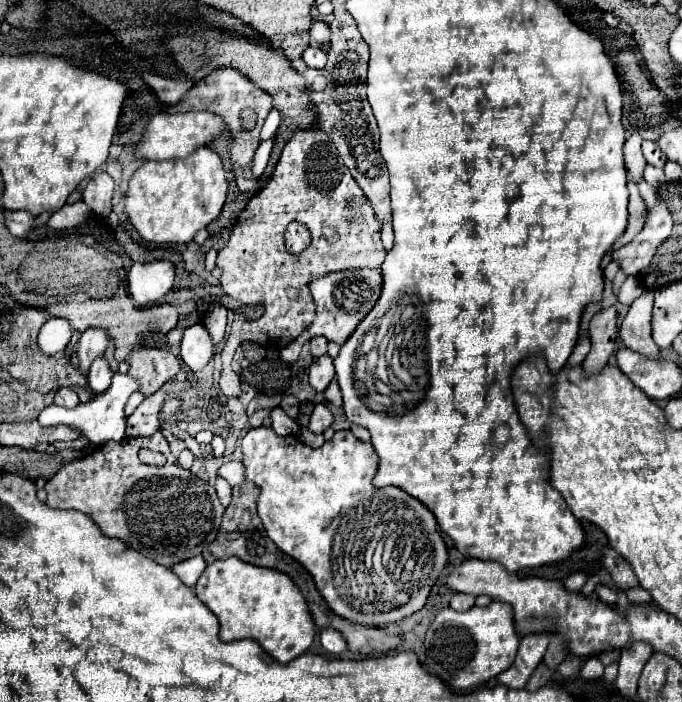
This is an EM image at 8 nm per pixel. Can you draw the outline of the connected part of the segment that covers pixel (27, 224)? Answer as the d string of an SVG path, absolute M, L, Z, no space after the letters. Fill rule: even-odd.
M5 212L5 224L7 230L15 236L15 238L25 238L25 234L33 228L33 216L27 212Z

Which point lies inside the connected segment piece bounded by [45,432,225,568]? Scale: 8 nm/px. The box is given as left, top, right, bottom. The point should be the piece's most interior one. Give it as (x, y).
(167, 514)

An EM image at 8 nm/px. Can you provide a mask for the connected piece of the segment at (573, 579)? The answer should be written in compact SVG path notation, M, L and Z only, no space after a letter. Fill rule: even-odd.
M575 572L575 574L571 574L571 576L565 580L565 586L567 586L567 590L579 592L585 582L587 582L587 574L585 574L585 572Z

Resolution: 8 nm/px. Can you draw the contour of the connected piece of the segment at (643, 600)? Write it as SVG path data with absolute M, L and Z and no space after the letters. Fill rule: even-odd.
M637 586L637 588L633 588L633 590L627 590L625 594L627 594L627 598L629 598L633 604L649 604L649 602L651 602L651 596L649 596L641 586Z

